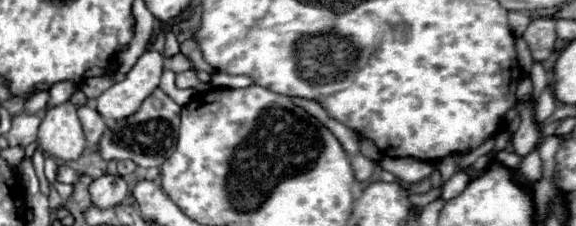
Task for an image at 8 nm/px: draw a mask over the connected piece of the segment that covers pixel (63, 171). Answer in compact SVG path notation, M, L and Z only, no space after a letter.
M60 165L58 167L58 175L56 175L56 181L58 183L76 183L76 171L70 169L68 165Z

